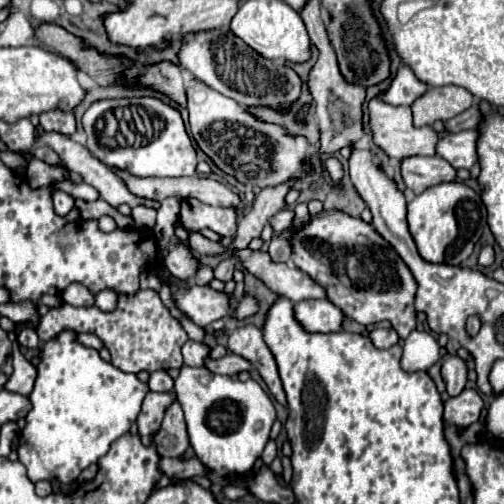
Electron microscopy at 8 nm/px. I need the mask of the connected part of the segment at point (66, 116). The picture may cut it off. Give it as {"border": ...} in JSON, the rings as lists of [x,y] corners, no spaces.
{"border":[[[59,110],[43,112],[39,120],[41,120],[43,130],[55,130],[67,136],[75,134],[75,116],[71,112],[59,112]]]}

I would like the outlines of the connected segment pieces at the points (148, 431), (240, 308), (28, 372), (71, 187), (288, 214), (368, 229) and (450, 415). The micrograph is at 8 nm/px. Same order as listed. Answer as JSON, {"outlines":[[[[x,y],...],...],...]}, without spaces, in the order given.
{"outlines":[[[[149,392],[143,400],[141,412],[137,416],[137,426],[139,426],[139,438],[143,444],[151,444],[153,434],[159,430],[161,420],[165,410],[175,402],[175,392]]],[[[247,296],[243,300],[239,300],[237,304],[237,318],[245,318],[245,316],[251,316],[253,312],[257,312],[257,300]]],[[[15,346],[15,350],[13,350],[13,374],[7,380],[5,390],[17,392],[17,394],[23,394],[23,396],[29,396],[31,394],[31,388],[33,388],[33,382],[35,382],[35,374],[37,374],[35,372],[35,366],[39,364],[39,360],[40,358],[38,356],[34,357],[31,360],[32,364],[29,364],[25,360],[25,356],[19,352],[19,348]]],[[[70,180],[55,181],[53,188],[63,190],[74,199],[83,199],[85,201],[95,201],[99,198],[98,191],[92,186],[82,182],[80,184],[72,183]]],[[[285,208],[285,210],[279,210],[275,216],[271,216],[269,224],[273,228],[273,236],[279,236],[281,232],[285,232],[287,228],[293,226],[293,220],[295,220],[295,212]]],[[[323,210],[319,214],[311,214],[307,224],[301,224],[291,236],[291,262],[299,270],[309,274],[319,286],[325,288],[327,300],[339,306],[343,316],[363,326],[371,326],[387,320],[403,340],[417,328],[417,312],[413,306],[415,292],[417,292],[415,278],[411,276],[407,264],[399,260],[395,248],[391,248],[391,244],[387,244],[387,240],[383,240],[383,236],[375,232],[373,224],[339,210]]],[[[463,390],[459,396],[449,398],[444,403],[444,426],[471,426],[479,420],[483,410],[483,400],[477,390]]]]}

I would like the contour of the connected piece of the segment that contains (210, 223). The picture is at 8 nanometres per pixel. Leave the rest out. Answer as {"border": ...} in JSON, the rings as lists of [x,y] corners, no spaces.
{"border":[[[199,200],[181,202],[181,222],[191,230],[209,228],[223,238],[233,238],[237,232],[237,212],[233,208],[209,206]]]}

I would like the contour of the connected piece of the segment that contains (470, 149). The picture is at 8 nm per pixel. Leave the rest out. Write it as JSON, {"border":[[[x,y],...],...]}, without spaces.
{"border":[[[463,130],[457,134],[445,134],[439,138],[437,156],[447,160],[453,168],[471,168],[477,162],[477,130]]]}

